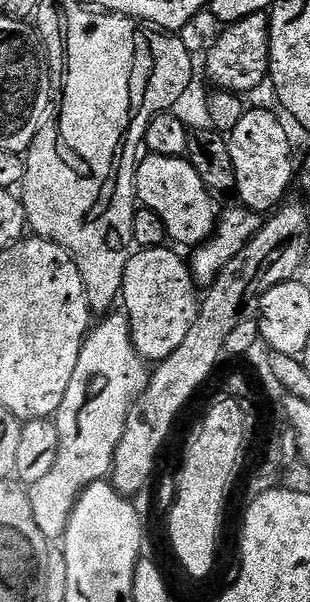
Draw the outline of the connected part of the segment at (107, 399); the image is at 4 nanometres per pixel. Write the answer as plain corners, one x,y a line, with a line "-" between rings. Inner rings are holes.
113,311
102,317
105,318
98,325
96,322
90,328
67,395
63,395
61,413
65,421
55,467
27,489
35,523
39,523
39,531
50,543
60,542
65,536
72,509
84,489
112,474
115,451
125,434
129,415
149,385
150,366
135,351
124,312

